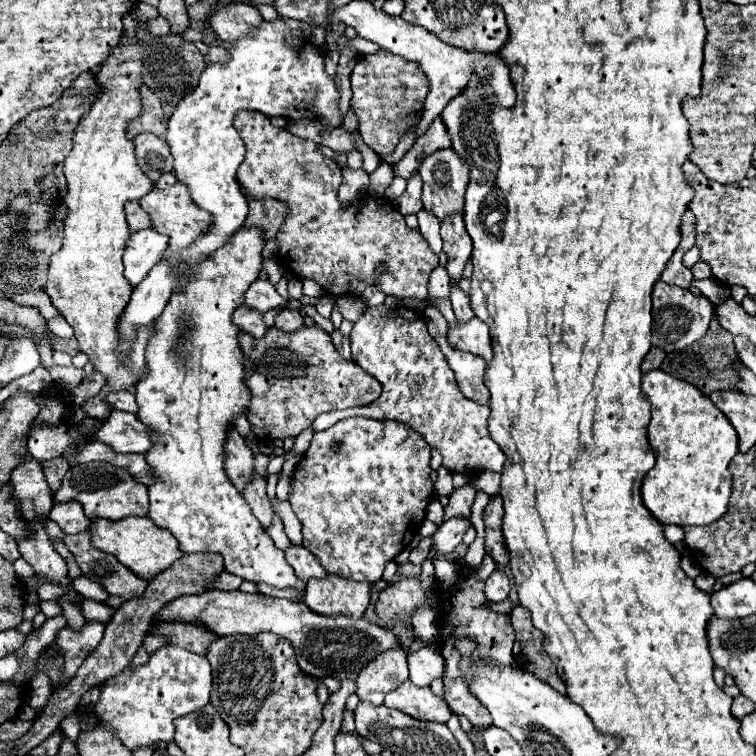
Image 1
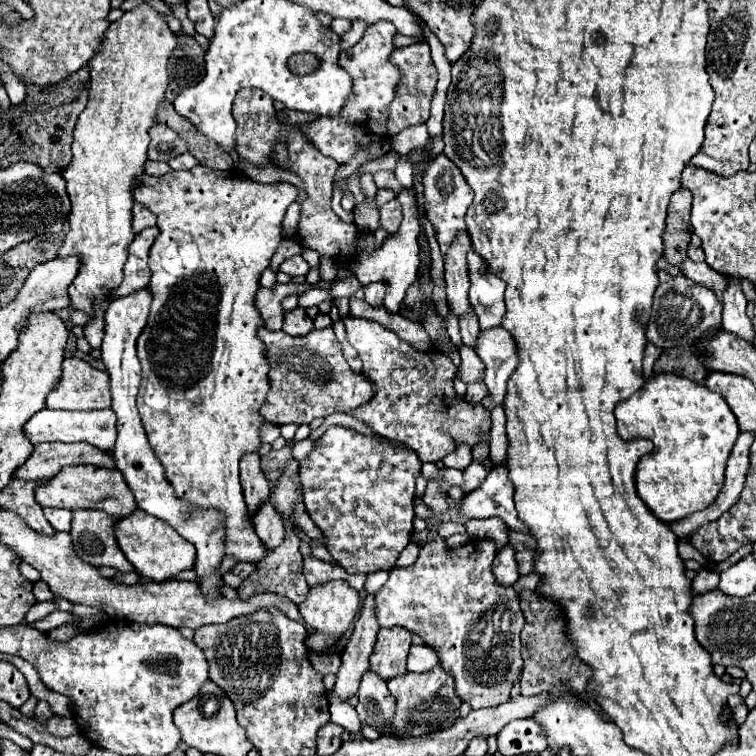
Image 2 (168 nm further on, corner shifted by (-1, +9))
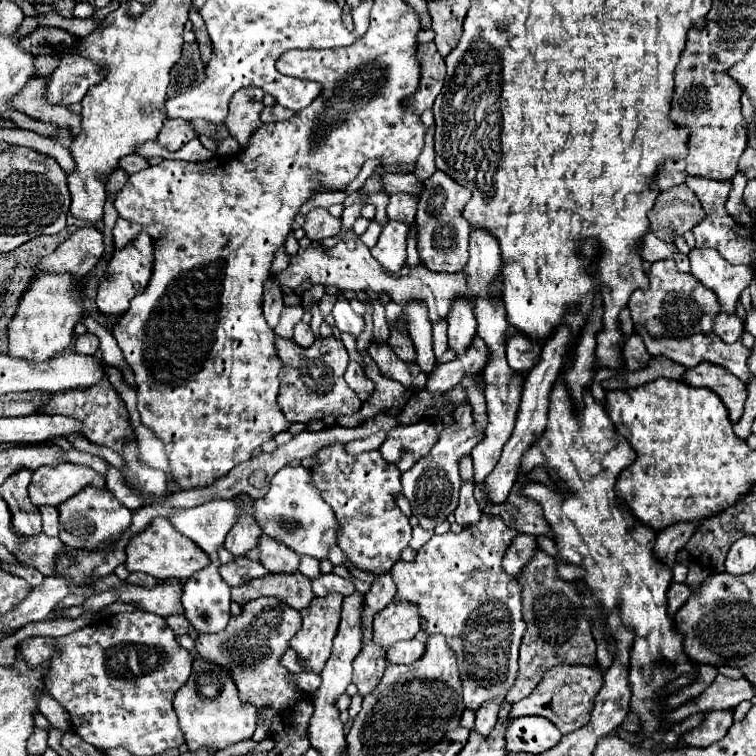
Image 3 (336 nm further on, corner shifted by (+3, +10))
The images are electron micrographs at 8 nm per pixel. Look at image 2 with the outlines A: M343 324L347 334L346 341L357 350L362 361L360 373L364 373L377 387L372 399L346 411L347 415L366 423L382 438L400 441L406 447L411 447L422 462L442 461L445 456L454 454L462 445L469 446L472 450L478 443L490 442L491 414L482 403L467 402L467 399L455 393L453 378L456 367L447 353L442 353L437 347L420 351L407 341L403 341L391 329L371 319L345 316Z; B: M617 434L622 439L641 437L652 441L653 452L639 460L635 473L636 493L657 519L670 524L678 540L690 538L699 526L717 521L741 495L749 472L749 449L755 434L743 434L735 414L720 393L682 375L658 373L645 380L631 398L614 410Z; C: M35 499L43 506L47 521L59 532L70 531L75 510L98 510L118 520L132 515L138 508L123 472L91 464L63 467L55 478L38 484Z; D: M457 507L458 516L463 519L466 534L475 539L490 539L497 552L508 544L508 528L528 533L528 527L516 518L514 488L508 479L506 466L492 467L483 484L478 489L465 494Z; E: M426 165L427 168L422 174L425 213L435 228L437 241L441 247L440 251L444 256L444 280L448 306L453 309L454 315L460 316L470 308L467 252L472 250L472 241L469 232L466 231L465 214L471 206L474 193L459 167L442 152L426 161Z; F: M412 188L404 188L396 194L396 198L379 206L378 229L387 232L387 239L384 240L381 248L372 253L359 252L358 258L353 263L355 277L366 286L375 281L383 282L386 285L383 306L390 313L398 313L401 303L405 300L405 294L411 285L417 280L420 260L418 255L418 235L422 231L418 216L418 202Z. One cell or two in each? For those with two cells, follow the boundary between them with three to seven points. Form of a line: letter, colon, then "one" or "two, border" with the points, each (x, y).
A: one
B: two, border (741, 432), (736, 437), (725, 462), (724, 481), (714, 500), (709, 506), (670, 524)
C: two, border (43, 507), (62, 507), (71, 511)
D: two, border (464, 524), (472, 518), (494, 516), (500, 518), (508, 527)
E: two, border (465, 230), (462, 229), (452, 239), (444, 256)
F: two, border (396, 197), (401, 208), (401, 221), (396, 233), (389, 236)

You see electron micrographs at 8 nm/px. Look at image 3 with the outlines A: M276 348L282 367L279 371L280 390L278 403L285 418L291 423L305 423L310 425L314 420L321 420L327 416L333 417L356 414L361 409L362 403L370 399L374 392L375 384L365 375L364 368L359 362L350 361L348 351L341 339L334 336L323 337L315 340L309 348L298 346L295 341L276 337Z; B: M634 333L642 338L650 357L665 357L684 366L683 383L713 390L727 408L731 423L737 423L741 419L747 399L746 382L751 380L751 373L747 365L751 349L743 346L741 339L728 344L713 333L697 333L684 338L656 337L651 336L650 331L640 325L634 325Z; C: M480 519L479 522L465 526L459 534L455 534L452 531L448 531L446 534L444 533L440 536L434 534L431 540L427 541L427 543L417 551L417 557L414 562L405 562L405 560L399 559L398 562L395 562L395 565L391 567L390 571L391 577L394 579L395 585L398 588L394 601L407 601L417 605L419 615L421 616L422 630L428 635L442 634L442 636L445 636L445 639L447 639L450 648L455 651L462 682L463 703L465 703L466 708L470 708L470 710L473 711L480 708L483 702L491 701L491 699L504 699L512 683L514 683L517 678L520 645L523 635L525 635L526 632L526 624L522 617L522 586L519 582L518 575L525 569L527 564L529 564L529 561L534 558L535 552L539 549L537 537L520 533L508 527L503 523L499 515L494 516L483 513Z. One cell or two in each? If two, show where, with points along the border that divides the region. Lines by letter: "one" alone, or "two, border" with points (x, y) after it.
A: two, border (349, 360), (343, 378), (361, 403)
B: two, border (685, 370), (693, 367), (700, 361), (710, 361), (732, 372), (745, 383)
C: two, border (520, 533), (510, 543), (501, 562), (502, 568), (507, 573), (517, 576)

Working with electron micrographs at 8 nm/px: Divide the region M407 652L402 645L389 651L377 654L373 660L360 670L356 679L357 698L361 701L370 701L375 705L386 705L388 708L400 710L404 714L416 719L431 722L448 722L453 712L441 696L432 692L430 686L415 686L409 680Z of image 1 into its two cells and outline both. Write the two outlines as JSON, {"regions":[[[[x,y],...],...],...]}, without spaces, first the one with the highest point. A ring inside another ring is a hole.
{"regions":[[[[402,645],[377,654],[360,670],[356,679],[357,698],[383,705],[387,693],[409,679],[407,652]]],[[[409,679],[404,684],[401,684],[399,688],[387,693],[383,705],[400,710],[416,720],[445,723],[453,716],[453,712],[450,711],[443,697],[434,694],[430,686],[415,686]]]]}

